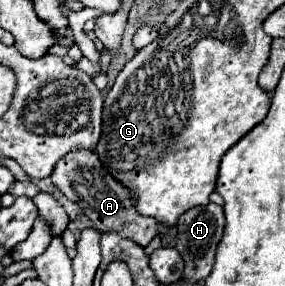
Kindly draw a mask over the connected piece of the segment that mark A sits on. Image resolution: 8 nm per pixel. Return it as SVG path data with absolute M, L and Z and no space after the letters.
M79 149L61 157L51 175L53 185L73 203L77 203L85 215L95 223L97 231L115 231L125 239L135 241L141 247L147 247L149 241L157 235L159 223L153 217L141 217L135 209L135 203L129 195L129 189L115 181L97 159L95 151Z

